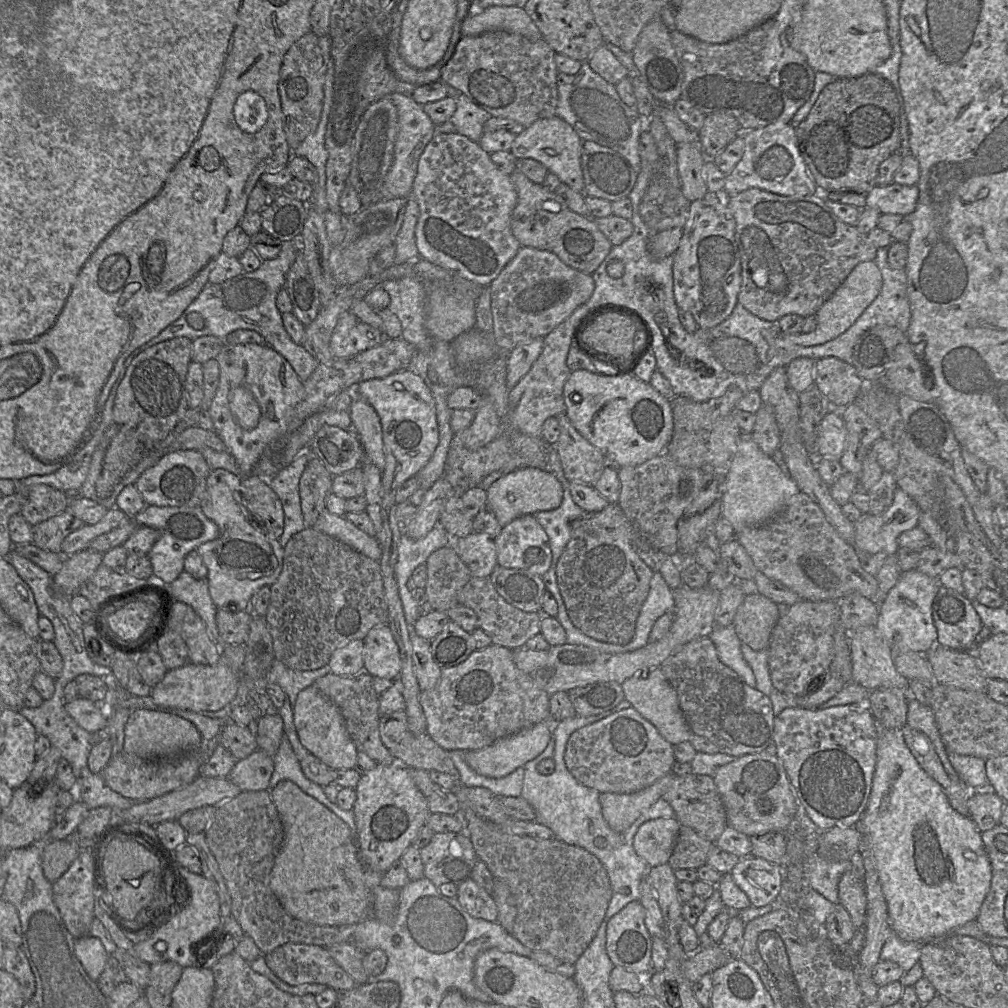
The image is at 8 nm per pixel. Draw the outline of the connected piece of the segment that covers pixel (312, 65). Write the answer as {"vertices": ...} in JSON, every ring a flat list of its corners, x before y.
{"vertices":[[312,32,302,36,287,50,280,68,278,89,284,116,283,125,287,143,292,151,308,135,315,132,321,119,327,65,318,41,319,38]]}

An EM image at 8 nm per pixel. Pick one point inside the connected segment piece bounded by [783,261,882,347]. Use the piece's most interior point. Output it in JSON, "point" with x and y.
{"point":[863,284]}

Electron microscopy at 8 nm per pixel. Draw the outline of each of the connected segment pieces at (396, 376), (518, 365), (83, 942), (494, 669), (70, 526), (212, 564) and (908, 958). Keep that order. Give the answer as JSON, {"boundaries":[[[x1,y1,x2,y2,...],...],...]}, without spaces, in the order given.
{"boundaries":[[[409,369,362,381,355,386,355,393,375,409,381,422,385,453,381,504,387,509,396,506,396,490,427,465,438,445,435,400,423,379]],[[543,338,522,342,507,354,506,385,510,391,530,370,539,357,543,347]],[[92,935,79,937,75,939,75,954,89,977,97,982,109,956,102,942]],[[490,645,482,650,474,650,464,662,456,666,441,669,438,683,431,689,421,691,419,700,427,721,426,733,435,743,447,751,472,751,548,720,549,697,515,665,512,649]],[[67,507,58,515,32,526,32,543,41,549,62,553,61,545,65,537,83,525,84,522]],[[225,469,211,470,200,508,218,527,218,536,197,547,207,568,208,589,217,608,247,611,253,595,263,586,274,584,283,567,284,548,252,519,242,505,241,476]],[[891,930,882,946,879,959,895,962,907,972,919,961,920,955,921,944,904,941]]]}

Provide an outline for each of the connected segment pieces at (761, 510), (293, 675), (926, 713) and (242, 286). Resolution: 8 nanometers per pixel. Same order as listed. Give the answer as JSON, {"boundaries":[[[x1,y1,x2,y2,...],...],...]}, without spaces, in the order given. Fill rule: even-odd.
{"boundaries":[[[740,433,736,452,725,470,721,498,721,517,732,526,735,533,767,522,799,491,795,481,785,475,771,457,761,451,753,441,752,433]],[[274,659,269,670,264,675,264,683,279,685,289,699,293,710,298,693,313,685,316,679,328,673,331,673,328,665,315,670,300,671,291,669]],[[910,697,908,701,906,719,908,726,922,732,929,738,948,777,951,780,960,779,949,761,947,751,939,735,931,707,921,704,914,697]],[[302,233,293,241,282,242,279,255,275,259,262,261,257,270,243,272,220,284,207,284,176,321,166,327,158,336,148,341,149,344,144,346,142,350,133,351,121,367,119,376,112,386,103,408,102,424,104,430,108,430,113,424,116,391,133,359,149,347,173,338,185,337,194,341,201,336,215,336,224,340,229,333,236,330,255,331,264,338,267,345,287,360,300,381,304,383,316,370,319,362,302,345,292,341,284,328,282,314,276,306,276,297,279,291,284,288,287,273,300,251,302,251],[190,313,199,313,203,317,204,327,202,329,194,329,188,324,187,317]]]}

